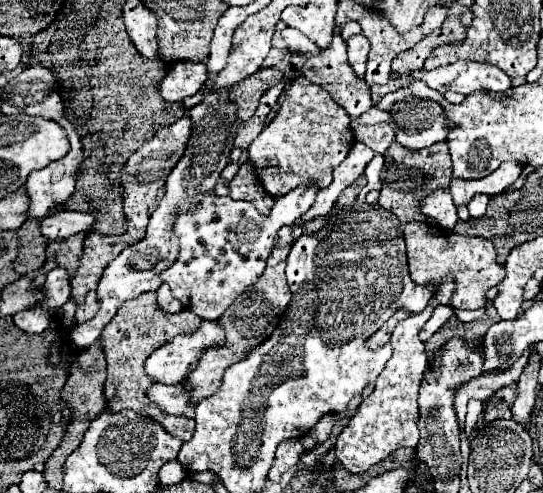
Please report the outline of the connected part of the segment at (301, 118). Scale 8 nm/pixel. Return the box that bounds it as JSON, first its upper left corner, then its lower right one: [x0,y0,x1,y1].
[248,76,354,196]

